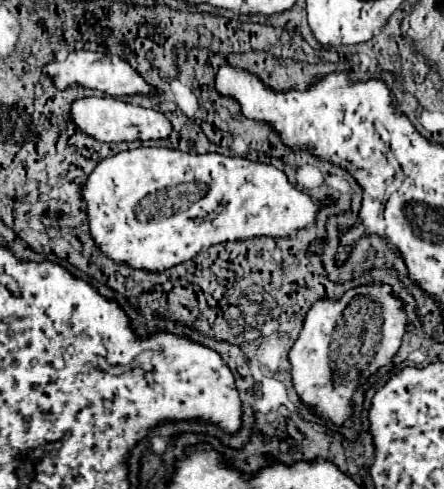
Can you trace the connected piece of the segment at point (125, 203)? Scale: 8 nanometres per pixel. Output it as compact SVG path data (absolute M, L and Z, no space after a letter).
M139 147L121 151L99 161L87 181L81 185L89 231L95 245L115 263L125 263L131 269L145 269L149 273L167 271L183 261L193 259L203 247L223 241L249 239L259 235L289 237L315 221L323 203L315 203L307 193L295 189L283 171L245 161L241 157L225 157L219 153L191 155L179 149Z

